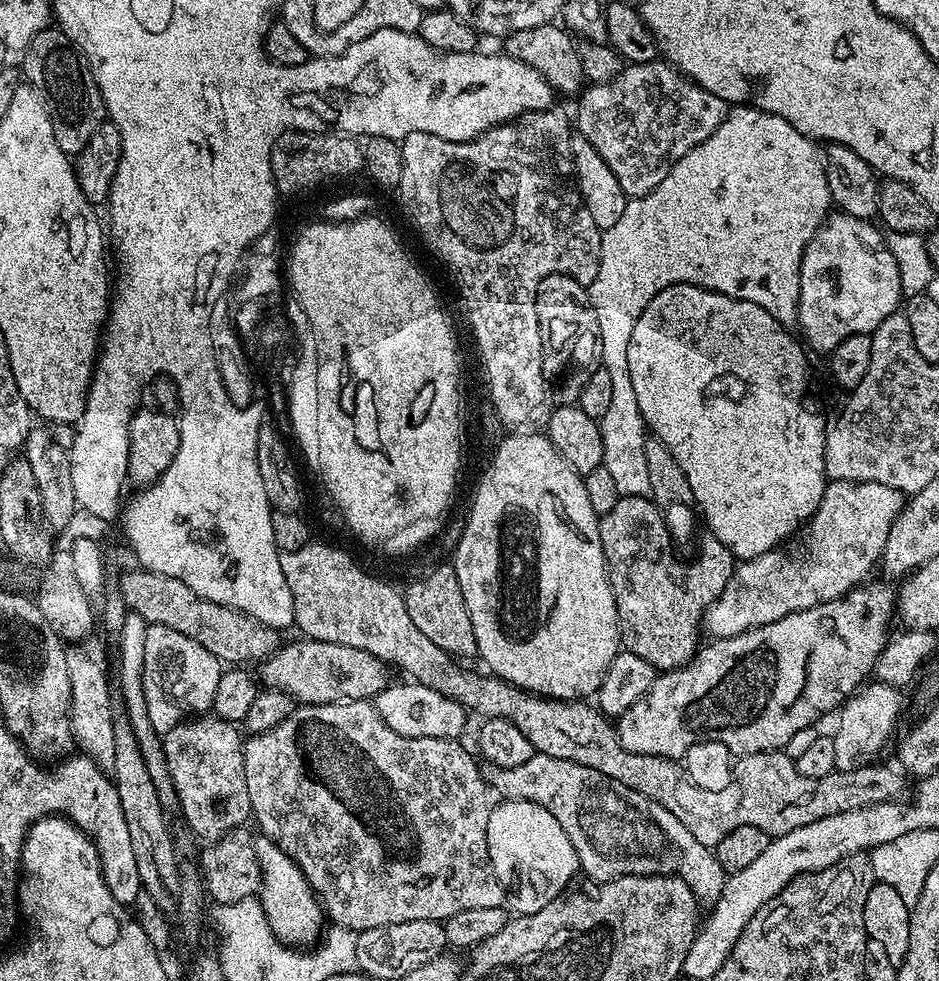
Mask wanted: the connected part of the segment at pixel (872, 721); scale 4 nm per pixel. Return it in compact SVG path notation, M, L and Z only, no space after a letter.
M868 682L855 694L848 697L839 709L840 721L836 724L836 732L831 733L834 742L834 758L837 772L849 772L855 768L865 767L884 748L896 719L900 716L901 689L883 682Z

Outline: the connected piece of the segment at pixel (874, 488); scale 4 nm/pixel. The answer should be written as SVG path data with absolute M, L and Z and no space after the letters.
M831 481L825 487L822 502L811 521L783 547L774 547L758 558L737 563L730 582L726 582L726 590L722 590L722 594L704 611L703 627L707 635L709 632L709 637L725 640L749 632L752 628L778 622L778 618L786 614L810 610L819 604L836 600L853 588L861 587L871 577L868 575L871 574L872 567L880 564L880 555L884 553L890 528L894 526L905 503L905 493L890 486L882 486L878 482Z

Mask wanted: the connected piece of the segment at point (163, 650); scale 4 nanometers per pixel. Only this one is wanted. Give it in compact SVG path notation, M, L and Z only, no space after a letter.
M148 625L146 630L146 662L144 663L144 697L150 714L150 722L158 733L174 730L183 720L207 713L214 702L214 690L218 690L218 678L222 671L222 661L214 658L210 650L198 646L194 638L170 630L170 626Z

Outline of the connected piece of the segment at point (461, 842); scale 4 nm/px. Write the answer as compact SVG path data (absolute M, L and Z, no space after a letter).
M343 700L341 704L305 704L303 706L293 707L290 715L285 718L278 726L274 726L274 730L269 732L258 732L249 735L244 740L244 765L246 766L246 790L250 794L250 806L252 807L251 819L256 820L256 824L260 827L259 831L272 840L286 853L288 857L300 867L302 874L308 879L308 884L316 893L324 910L324 915L337 928L348 928L357 934L370 930L371 928L381 928L387 924L397 924L398 922L414 922L415 920L438 920L443 922L446 918L450 918L454 914L458 914L462 910L474 910L477 906L501 906L505 903L504 888L498 882L498 878L492 869L492 863L488 857L488 847L486 846L486 826L490 822L490 814L493 805L488 804L488 796L490 797L490 789L484 782L484 776L481 767L472 761L472 756L466 749L460 745L459 739L447 740L446 738L406 738L402 734L394 734L394 730L390 730L390 726L386 726L386 722L382 722L382 718L378 714L375 703L366 700Z

